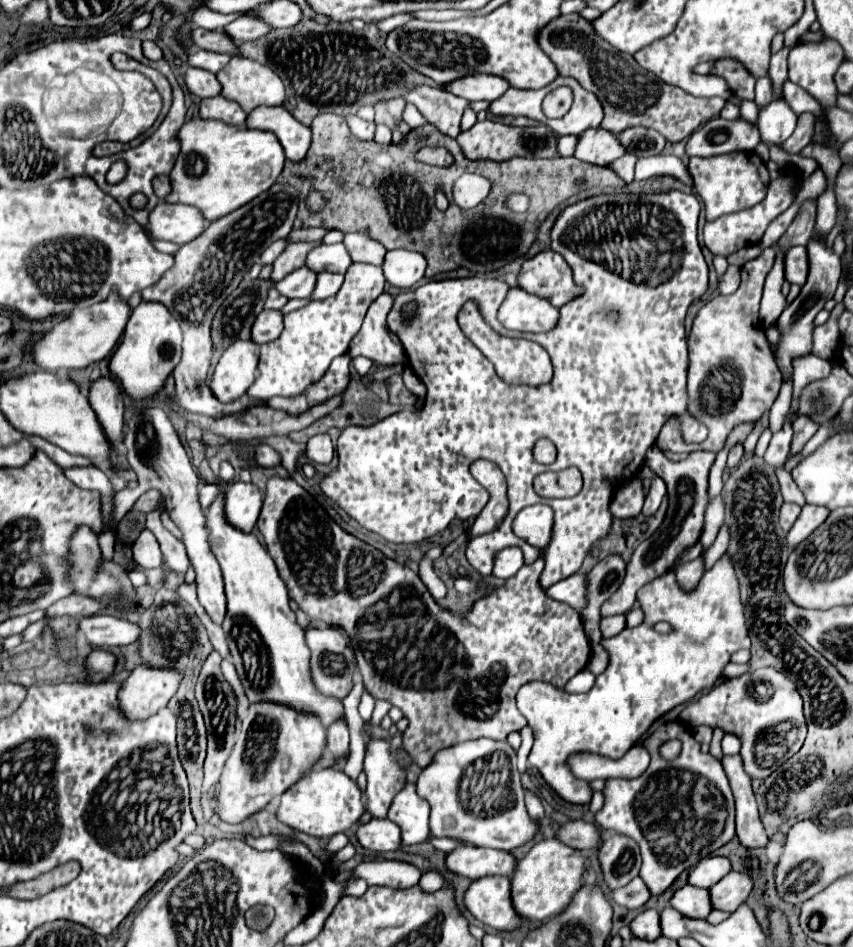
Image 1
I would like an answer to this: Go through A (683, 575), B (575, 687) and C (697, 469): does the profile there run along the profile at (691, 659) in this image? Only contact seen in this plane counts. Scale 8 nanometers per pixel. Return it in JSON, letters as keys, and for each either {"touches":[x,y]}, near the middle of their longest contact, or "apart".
{"A":{"touches":[680,585]},"B":{"touches":[583,692]},"C":{"touches":[649,582]}}

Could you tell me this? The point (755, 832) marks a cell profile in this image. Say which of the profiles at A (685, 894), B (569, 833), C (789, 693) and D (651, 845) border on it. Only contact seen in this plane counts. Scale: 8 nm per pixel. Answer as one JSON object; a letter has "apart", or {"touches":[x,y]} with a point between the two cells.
{"A":"apart","B":"apart","C":{"touches":[743,767]},"D":{"touches":[732,795]}}

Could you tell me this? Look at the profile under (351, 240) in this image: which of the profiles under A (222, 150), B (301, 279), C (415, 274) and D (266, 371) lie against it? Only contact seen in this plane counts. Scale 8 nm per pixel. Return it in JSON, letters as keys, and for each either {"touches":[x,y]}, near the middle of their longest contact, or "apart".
{"A":"apart","B":"apart","C":{"touches":[384,257]},"D":{"touches":[367,263]}}

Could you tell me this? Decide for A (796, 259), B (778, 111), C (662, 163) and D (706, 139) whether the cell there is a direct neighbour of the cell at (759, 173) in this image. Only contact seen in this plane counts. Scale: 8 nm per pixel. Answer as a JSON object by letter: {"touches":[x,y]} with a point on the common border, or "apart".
{"A":"apart","B":{"touches":[759,157]},"C":{"touches":[690,176]},"D":{"touches":[720,154]}}

